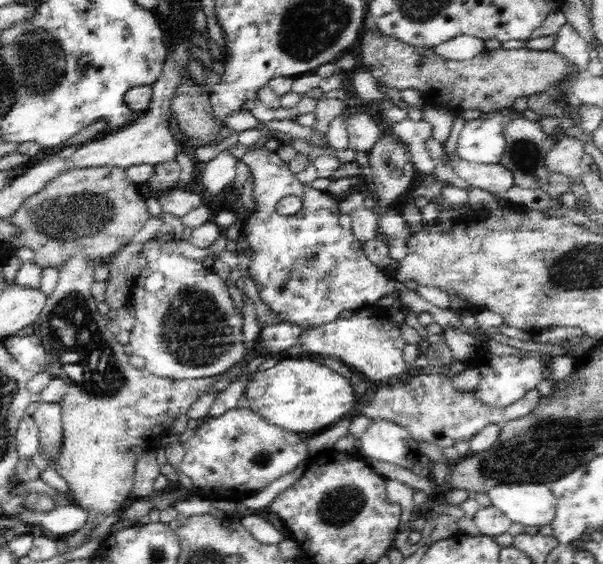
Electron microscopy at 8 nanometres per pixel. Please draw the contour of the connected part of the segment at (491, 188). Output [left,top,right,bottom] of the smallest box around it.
[444,152,516,195]

